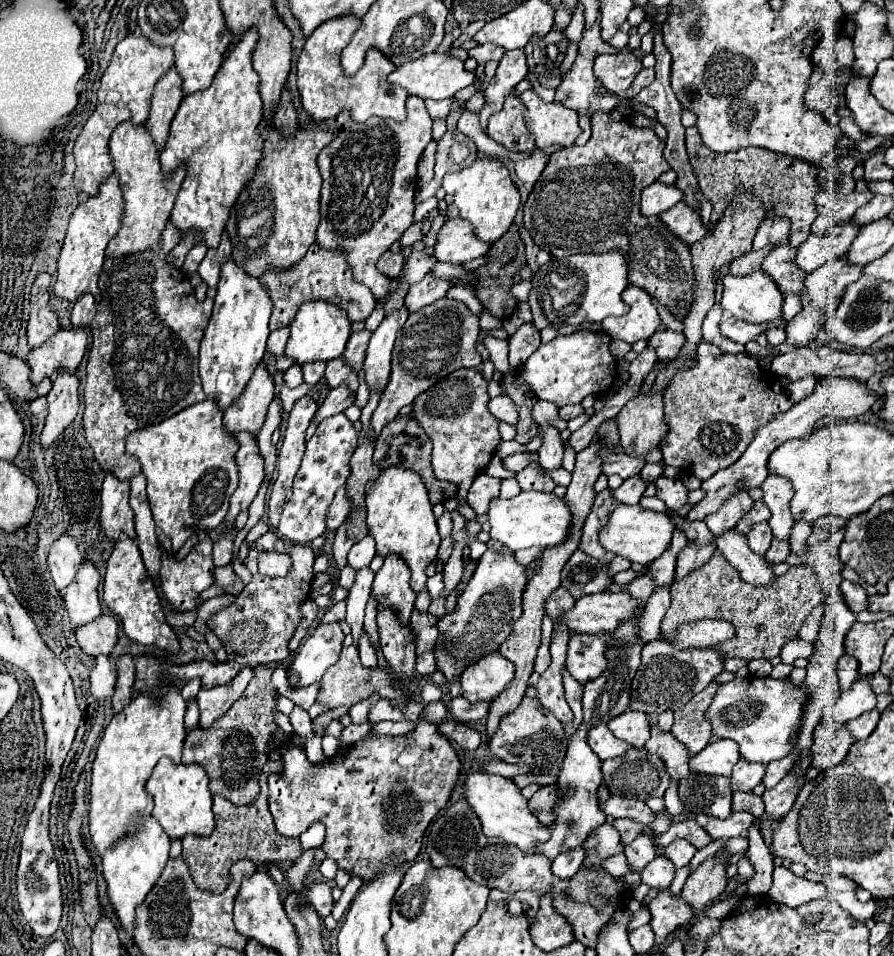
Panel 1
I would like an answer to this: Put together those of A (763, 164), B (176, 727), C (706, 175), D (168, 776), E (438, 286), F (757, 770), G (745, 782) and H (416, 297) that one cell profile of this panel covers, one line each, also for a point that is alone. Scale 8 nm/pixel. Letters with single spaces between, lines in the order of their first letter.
A C
B
D
E H
F G

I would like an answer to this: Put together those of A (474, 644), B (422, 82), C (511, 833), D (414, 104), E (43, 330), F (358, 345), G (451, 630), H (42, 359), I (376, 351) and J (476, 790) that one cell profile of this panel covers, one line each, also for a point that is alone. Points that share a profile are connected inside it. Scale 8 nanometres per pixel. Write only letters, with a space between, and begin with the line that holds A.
A G
B
C J
D
E
F
H
I

